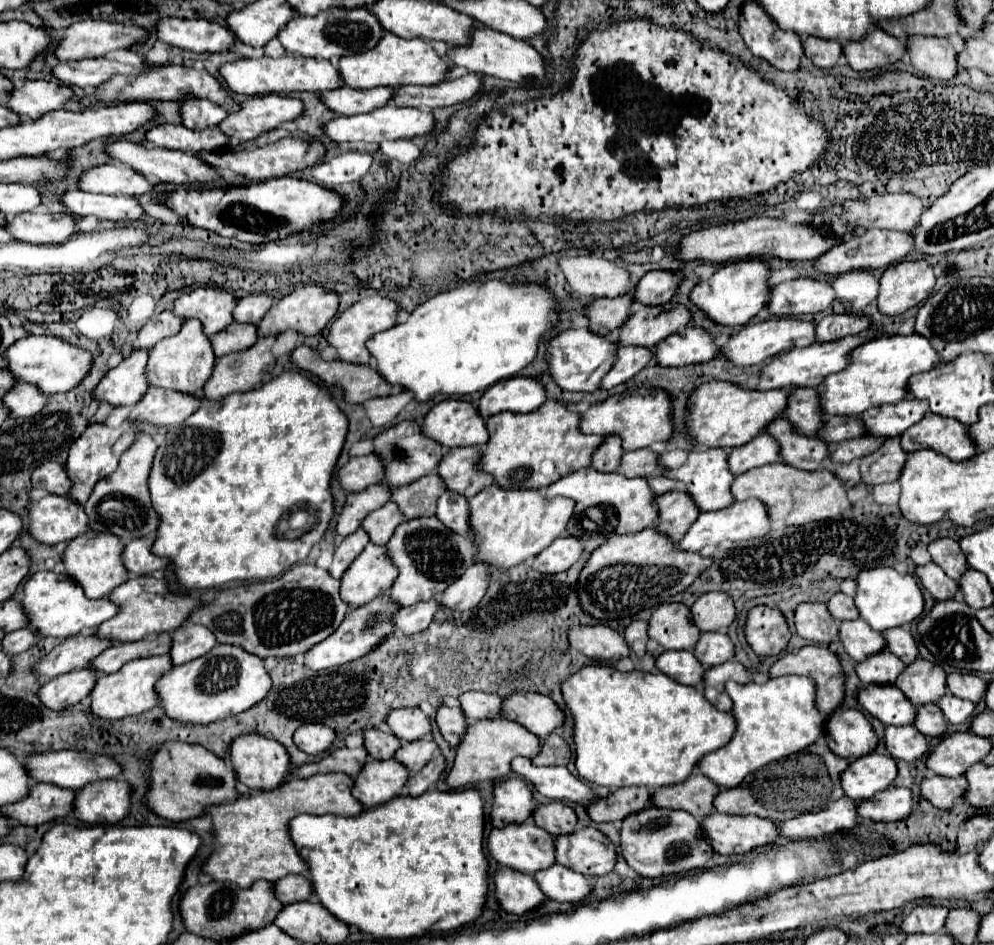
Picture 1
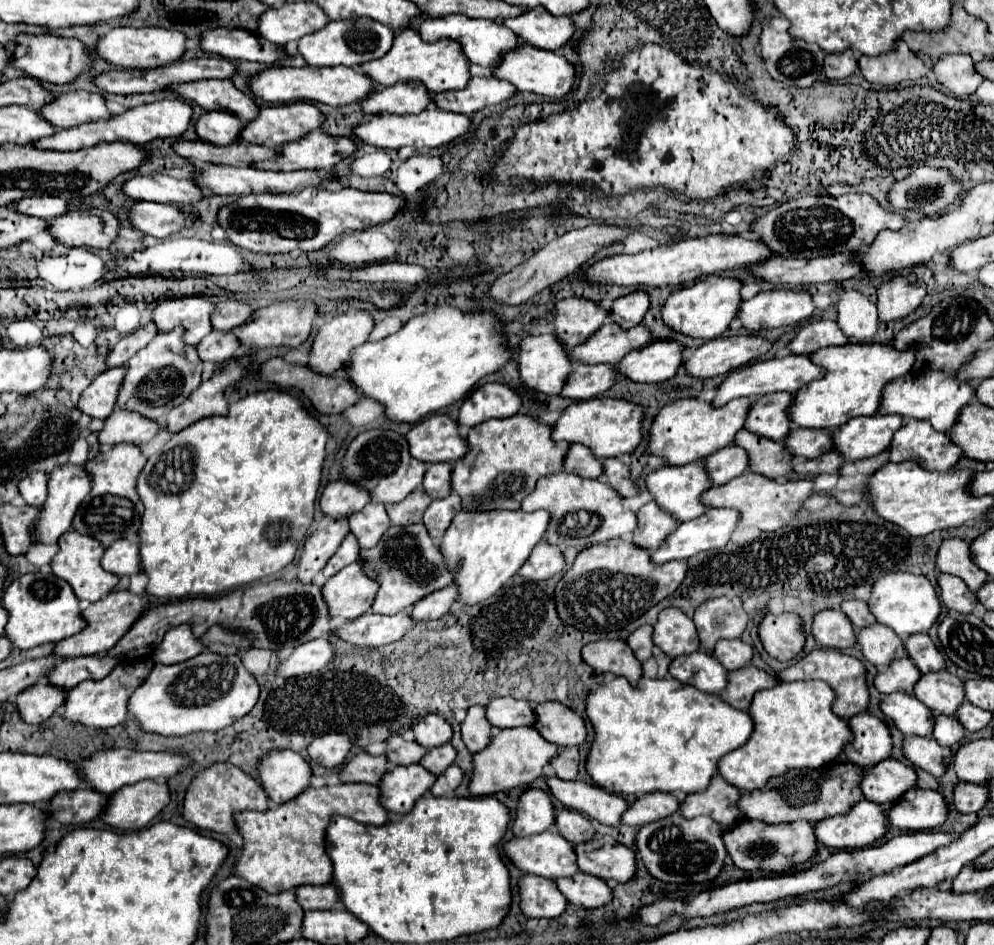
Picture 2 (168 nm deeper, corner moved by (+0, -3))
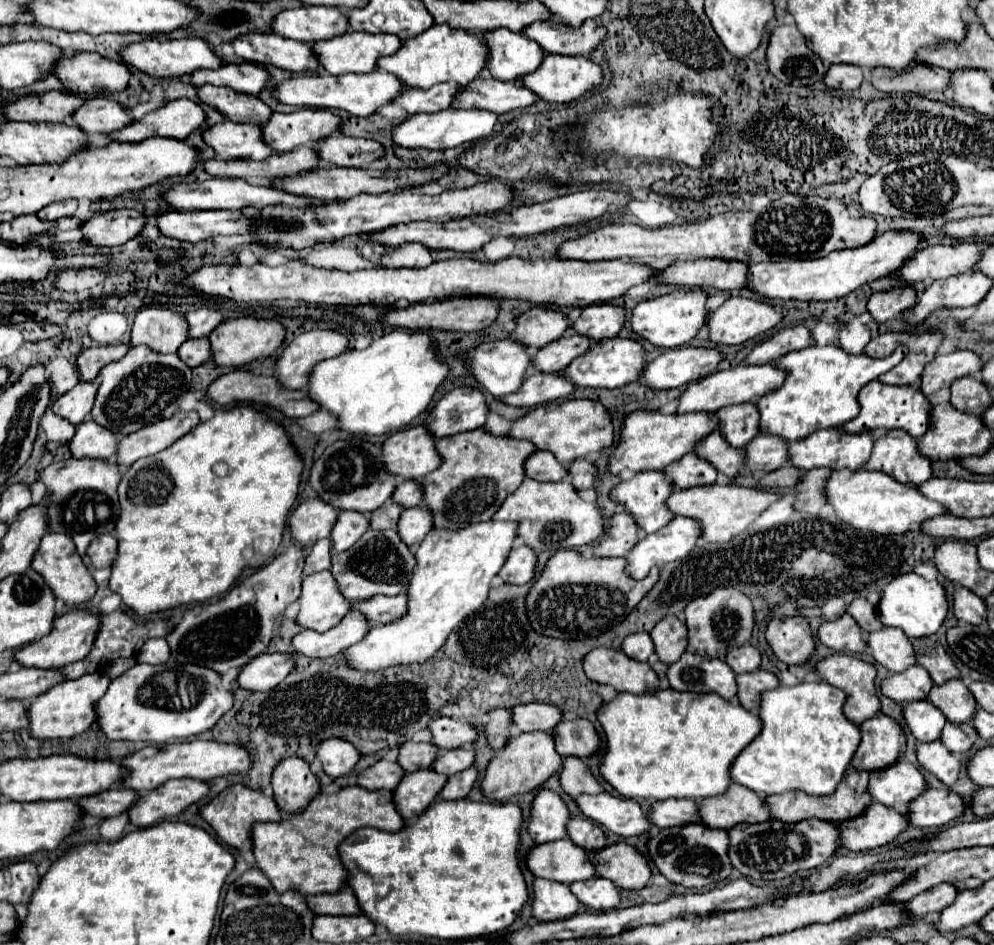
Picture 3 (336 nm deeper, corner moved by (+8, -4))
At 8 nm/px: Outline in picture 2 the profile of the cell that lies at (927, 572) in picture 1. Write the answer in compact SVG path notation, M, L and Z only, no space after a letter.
M938 574L938 588L940 588L942 604L948 610L954 610L960 614L972 612L976 604L976 594L966 584L962 584L960 578L952 574Z

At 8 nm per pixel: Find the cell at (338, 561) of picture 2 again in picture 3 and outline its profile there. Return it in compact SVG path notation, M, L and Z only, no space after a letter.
M322 539L306 555L304 575L312 575L318 571L330 569L330 565L332 565L332 545L330 545L330 539Z

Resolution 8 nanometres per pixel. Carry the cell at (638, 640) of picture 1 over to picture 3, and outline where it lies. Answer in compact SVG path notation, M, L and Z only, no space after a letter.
M632 633L624 639L622 651L636 661L648 661L654 655L654 643L648 633Z

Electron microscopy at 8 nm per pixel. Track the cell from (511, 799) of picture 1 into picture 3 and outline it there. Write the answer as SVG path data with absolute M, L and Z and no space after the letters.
M540 789L534 805L532 817L528 823L528 831L536 843L550 843L568 837L566 825L570 821L570 813L566 803L560 799L558 793Z

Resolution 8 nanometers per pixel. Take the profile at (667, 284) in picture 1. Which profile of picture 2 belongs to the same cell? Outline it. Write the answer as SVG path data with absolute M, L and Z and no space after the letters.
M636 290L614 300L610 308L610 318L622 328L632 328L642 322L648 308L650 308L650 296L644 290Z

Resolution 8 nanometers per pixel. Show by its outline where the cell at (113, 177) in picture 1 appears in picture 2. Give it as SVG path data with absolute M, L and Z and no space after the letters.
M164 174L134 176L122 184L122 192L132 200L150 200L150 202L196 202L204 198L204 192L192 180L176 180Z

